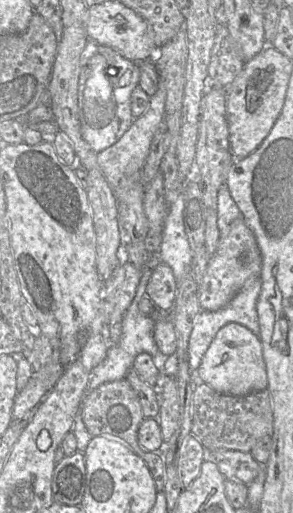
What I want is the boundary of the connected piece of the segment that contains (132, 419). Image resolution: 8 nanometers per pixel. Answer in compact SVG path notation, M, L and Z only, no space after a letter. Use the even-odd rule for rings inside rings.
M126 378L104 383L90 392L87 392L86 389L81 402L81 413L86 429L92 437L102 434L118 437L145 461L151 472L157 491L164 491L166 484L164 459L161 454L144 450L138 442L138 429L144 420L144 415L138 396Z

